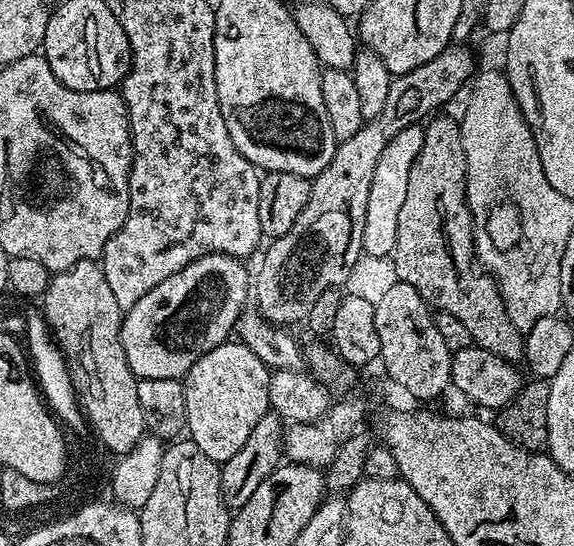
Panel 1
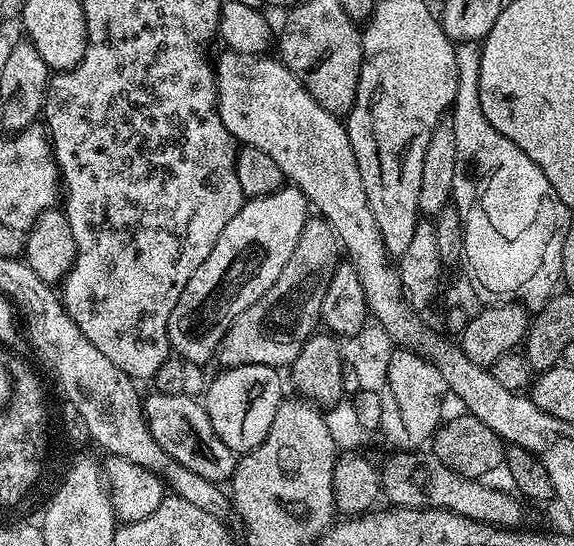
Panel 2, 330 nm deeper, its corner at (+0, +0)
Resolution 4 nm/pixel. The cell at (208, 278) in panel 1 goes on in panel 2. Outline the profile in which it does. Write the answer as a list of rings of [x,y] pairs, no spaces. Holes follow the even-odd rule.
[[[295,186],[245,199],[242,210],[238,210],[238,214],[230,218],[226,230],[218,234],[210,258],[206,258],[206,262],[198,266],[194,278],[190,278],[172,315],[168,338],[175,355],[192,366],[204,366],[208,359],[211,361],[215,357],[226,330],[230,330],[236,319],[278,282],[278,274],[286,270],[286,262],[290,262],[309,219],[308,200]]]

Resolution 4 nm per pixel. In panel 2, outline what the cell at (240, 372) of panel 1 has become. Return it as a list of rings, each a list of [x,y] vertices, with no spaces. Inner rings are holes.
[[[243,364],[237,368],[223,369],[219,374],[221,376],[213,380],[211,377],[202,396],[204,409],[218,438],[222,438],[232,452],[243,454],[254,450],[264,441],[266,434],[270,434],[270,422],[274,422],[280,401],[285,399],[286,392],[280,385],[281,373],[270,366]]]

